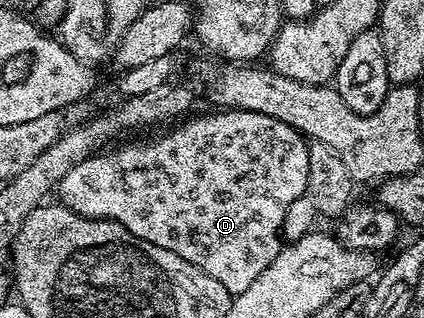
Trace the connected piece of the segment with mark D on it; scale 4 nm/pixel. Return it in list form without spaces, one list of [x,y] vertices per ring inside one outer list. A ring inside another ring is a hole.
[[[221,109],[212,113],[216,114],[189,117],[161,138],[97,153],[66,172],[58,195],[63,205],[84,218],[109,218],[134,232],[134,236],[182,256],[182,260],[202,268],[206,276],[214,276],[235,296],[246,292],[282,249],[280,229],[286,210],[298,196],[308,193],[310,156],[304,135],[274,116],[249,110]]]

